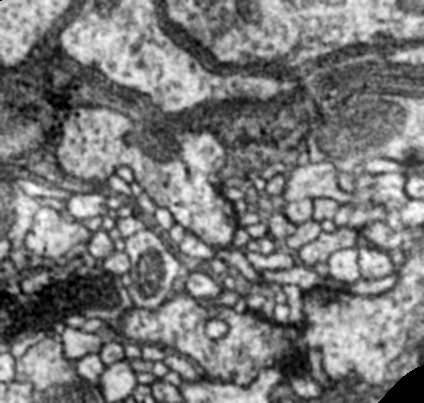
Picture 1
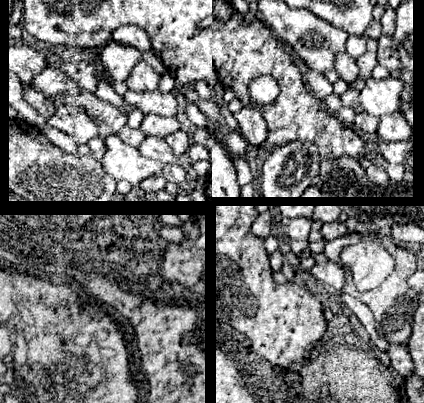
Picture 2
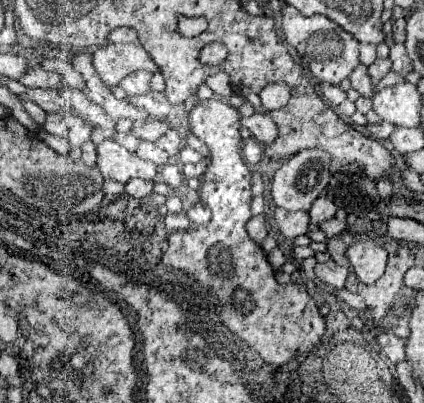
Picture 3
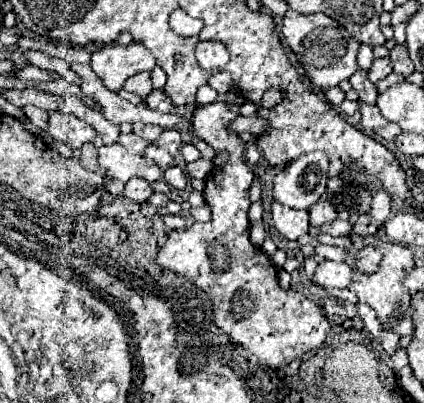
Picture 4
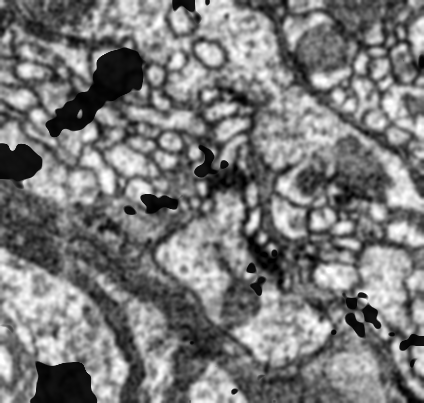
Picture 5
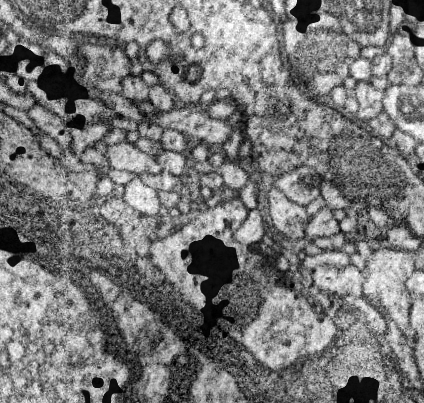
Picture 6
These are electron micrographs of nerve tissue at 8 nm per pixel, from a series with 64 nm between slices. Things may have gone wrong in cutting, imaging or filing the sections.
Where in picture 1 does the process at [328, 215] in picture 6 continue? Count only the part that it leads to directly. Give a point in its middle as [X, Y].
[117, 263]

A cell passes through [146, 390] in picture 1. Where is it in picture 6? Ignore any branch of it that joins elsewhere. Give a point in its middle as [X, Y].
[381, 66]

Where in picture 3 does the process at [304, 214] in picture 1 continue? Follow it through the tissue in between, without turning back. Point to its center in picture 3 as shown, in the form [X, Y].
[150, 152]

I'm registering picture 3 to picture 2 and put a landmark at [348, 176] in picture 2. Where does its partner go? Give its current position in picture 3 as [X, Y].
[360, 181]

